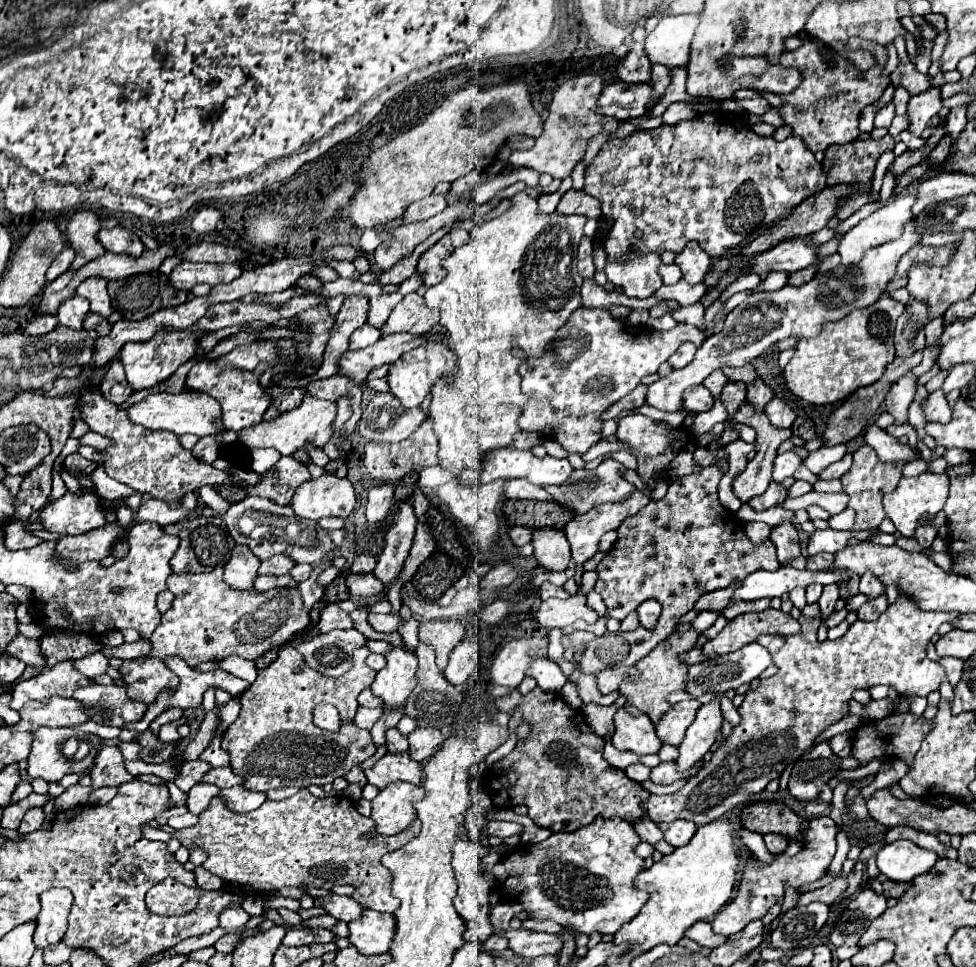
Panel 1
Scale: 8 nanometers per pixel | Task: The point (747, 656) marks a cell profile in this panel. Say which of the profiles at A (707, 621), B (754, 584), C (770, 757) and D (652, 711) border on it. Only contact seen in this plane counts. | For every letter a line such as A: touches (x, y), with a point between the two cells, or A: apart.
A: apart
B: apart
C: touches (767, 650)
D: touches (687, 678)

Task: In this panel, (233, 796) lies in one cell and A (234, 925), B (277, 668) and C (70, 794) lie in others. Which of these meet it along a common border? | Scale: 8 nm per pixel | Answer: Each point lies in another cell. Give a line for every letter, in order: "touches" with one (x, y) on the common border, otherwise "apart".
A: apart
B: touches (254, 789)
C: apart

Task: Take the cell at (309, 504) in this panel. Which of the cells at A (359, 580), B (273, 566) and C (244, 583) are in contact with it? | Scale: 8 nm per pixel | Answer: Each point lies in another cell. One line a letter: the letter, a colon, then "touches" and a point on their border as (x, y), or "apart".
A: apart
B: apart
C: apart

